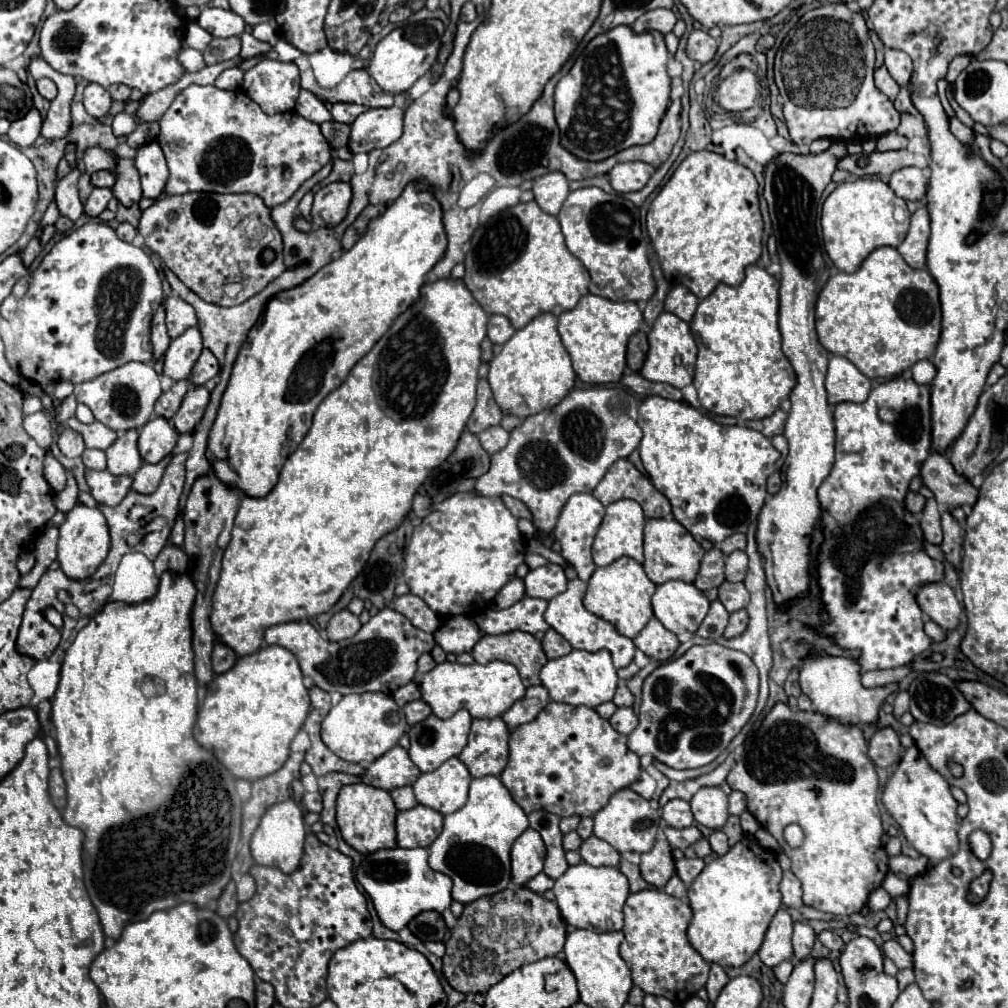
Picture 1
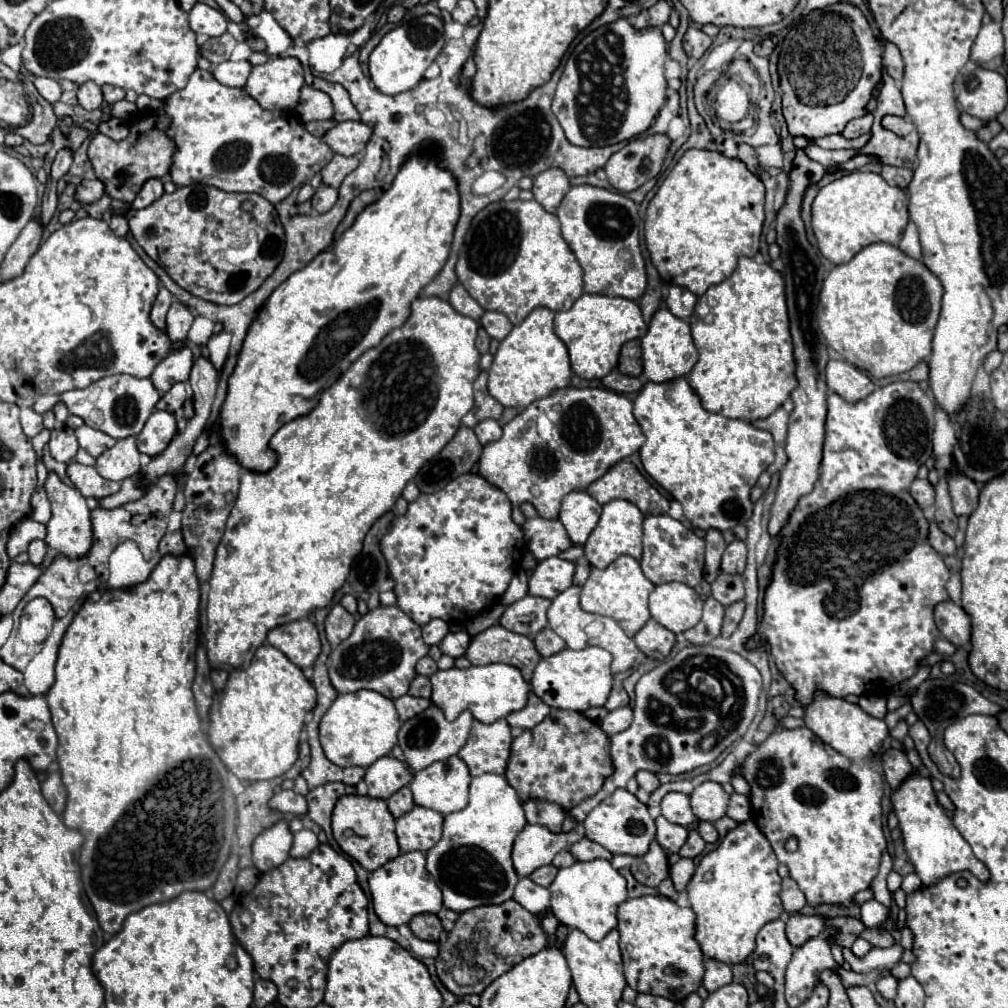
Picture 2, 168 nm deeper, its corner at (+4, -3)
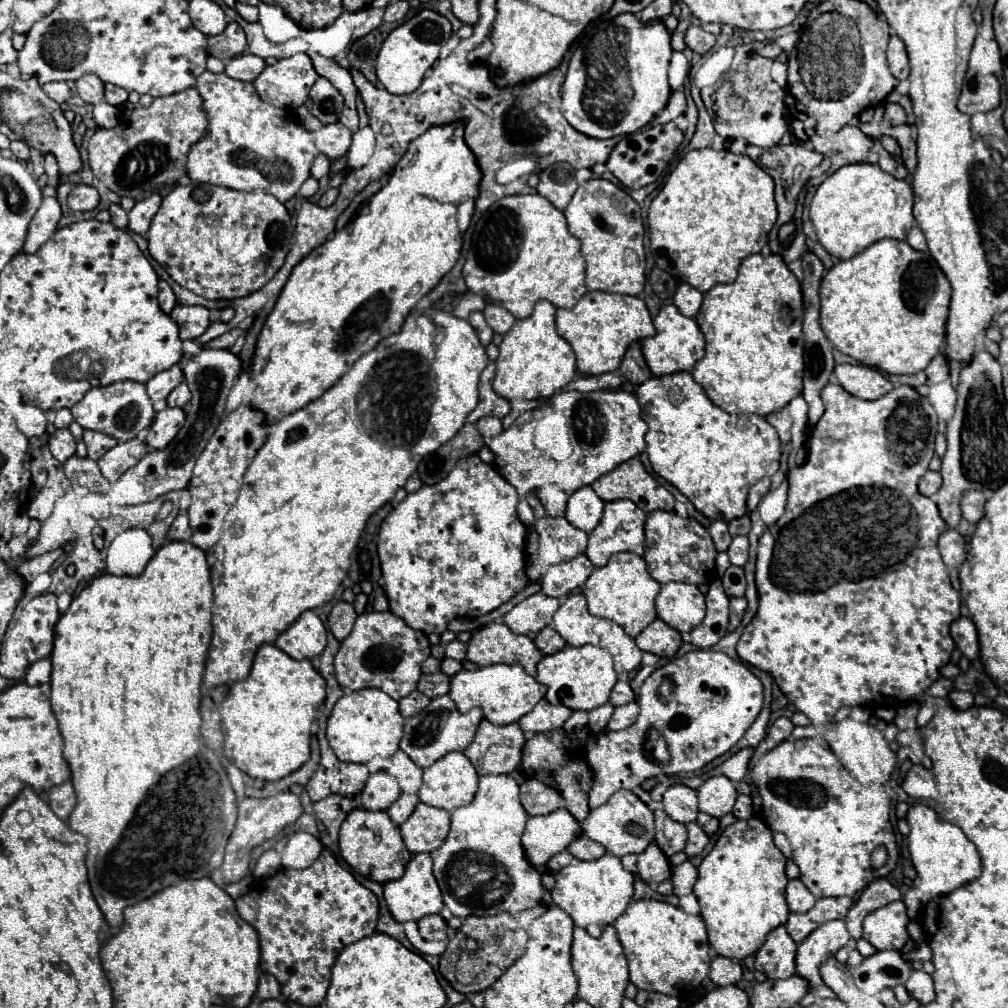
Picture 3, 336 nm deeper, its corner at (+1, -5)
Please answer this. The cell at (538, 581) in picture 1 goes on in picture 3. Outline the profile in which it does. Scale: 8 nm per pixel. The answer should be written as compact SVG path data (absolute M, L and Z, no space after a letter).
M580 554L576 558L564 560L562 564L552 564L550 568L546 568L546 572L542 574L540 586L542 592L546 596L554 596L554 598L564 598L568 596L574 588L578 588L580 584L586 582L586 578L592 572L592 562L588 560L586 554Z

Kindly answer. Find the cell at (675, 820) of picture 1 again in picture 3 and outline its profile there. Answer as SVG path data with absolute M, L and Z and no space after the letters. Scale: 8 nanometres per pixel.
M672 786L664 792L664 812L680 822L680 824L690 824L696 822L698 816L698 802L696 802L696 792L686 788L686 786Z

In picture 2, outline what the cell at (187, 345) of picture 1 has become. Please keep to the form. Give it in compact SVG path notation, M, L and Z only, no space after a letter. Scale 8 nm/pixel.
M189 348L171 352L165 360L161 360L151 374L151 382L157 388L157 392L165 394L173 384L185 382L187 374L191 372L191 362L193 362L193 352Z

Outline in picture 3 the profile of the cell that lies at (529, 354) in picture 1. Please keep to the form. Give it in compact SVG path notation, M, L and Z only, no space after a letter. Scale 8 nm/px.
M536 302L534 314L518 320L510 332L504 334L500 356L496 360L496 376L492 380L494 392L510 400L548 400L564 390L576 378L576 356L572 346L556 334L556 308L550 302Z

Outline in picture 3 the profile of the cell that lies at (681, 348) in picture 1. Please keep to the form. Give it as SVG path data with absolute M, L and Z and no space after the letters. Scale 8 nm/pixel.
M674 304L664 306L654 318L656 334L642 340L642 352L648 362L648 368L654 376L668 376L676 372L690 372L698 360L704 356L704 336L696 326L694 318L688 318L678 312Z

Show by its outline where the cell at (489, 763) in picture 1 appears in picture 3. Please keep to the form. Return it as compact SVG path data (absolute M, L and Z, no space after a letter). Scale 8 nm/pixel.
M482 720L474 744L464 750L464 756L474 764L478 776L482 774L512 774L520 764L520 750L524 734L516 722L496 726Z

